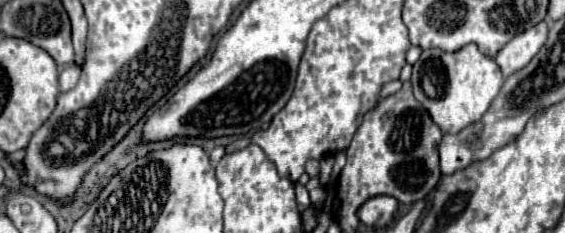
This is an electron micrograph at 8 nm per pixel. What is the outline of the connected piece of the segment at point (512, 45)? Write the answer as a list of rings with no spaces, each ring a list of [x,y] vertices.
[[[545,21],[523,31],[521,35],[513,37],[495,57],[503,75],[509,77],[511,73],[523,69],[539,53],[539,49],[545,45],[545,41],[547,41],[547,23]]]

